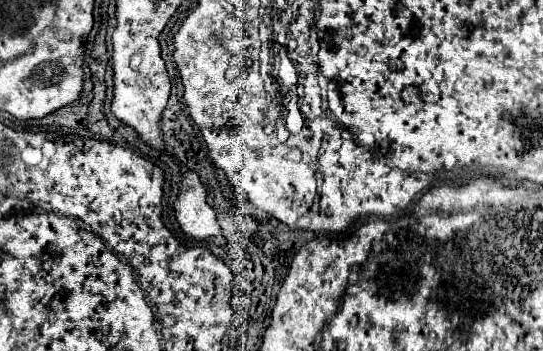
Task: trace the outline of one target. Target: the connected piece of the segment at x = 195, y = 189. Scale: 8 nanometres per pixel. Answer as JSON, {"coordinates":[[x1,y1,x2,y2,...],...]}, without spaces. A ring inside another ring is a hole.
{"coordinates":[[187,171,179,187,175,213,181,229,195,239,207,239,221,233,215,211,207,202,209,204,209,201,205,201,205,187,201,185,199,177]]}

